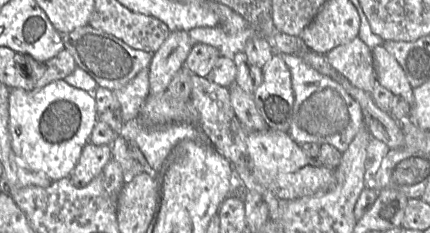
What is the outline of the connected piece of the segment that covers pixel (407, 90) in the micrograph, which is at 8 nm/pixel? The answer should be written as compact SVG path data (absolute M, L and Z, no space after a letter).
M383 45L372 49L372 59L376 82L394 95L402 97L412 107L414 104L413 88L396 59Z

